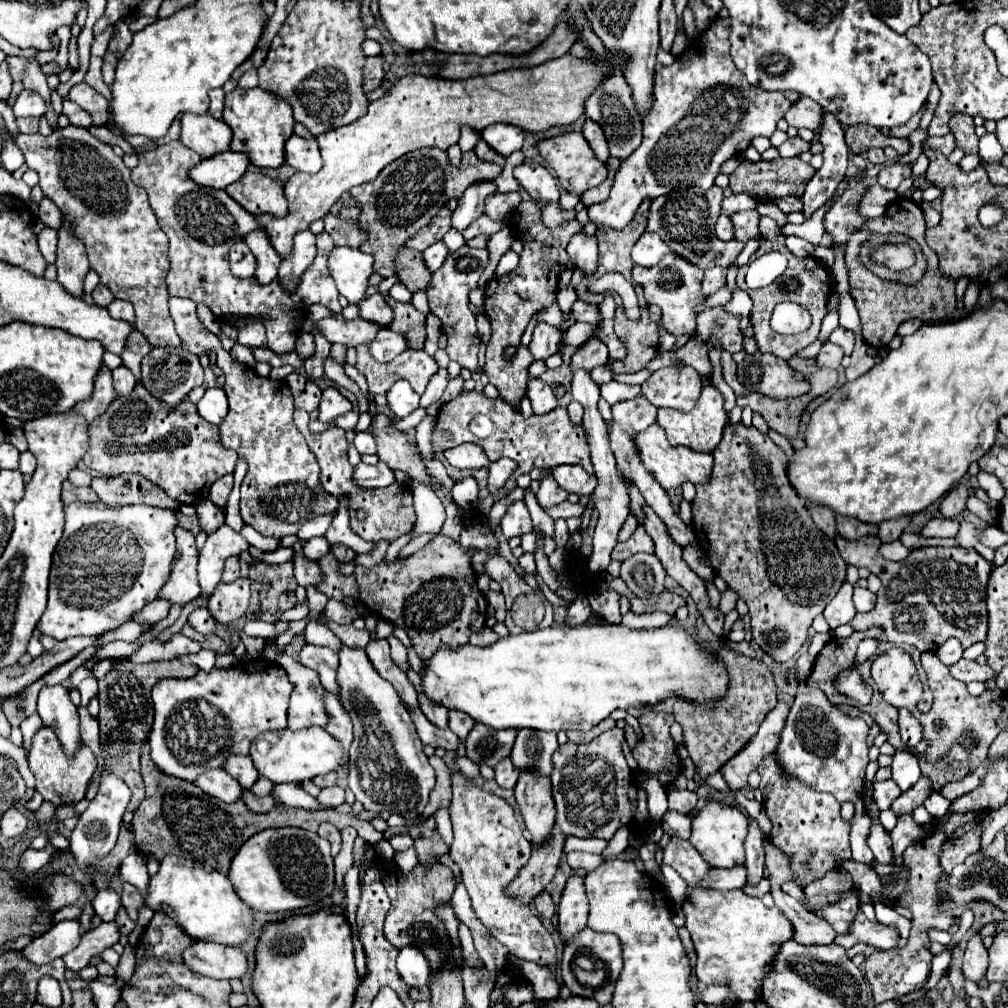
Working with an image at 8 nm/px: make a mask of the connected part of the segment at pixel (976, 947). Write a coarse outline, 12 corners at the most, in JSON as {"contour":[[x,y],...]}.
{"contour":[[975,934],[963,956],[963,974],[979,982],[987,972],[987,950]]}

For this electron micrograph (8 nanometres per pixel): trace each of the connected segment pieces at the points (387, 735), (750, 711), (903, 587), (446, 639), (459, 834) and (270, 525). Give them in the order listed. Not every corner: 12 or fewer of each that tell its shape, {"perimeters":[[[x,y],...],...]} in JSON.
{"perimeters":[[[341,646],[349,788],[417,818],[435,786],[409,712],[363,650]],[[731,648],[731,686],[715,710],[675,700],[701,778],[757,734],[777,704],[761,660]],[[835,544],[883,584],[849,622],[935,652],[985,640],[993,564],[973,548]],[[447,536],[405,562],[333,572],[353,596],[403,628],[423,662],[485,626],[467,548]],[[453,764],[449,854],[479,920],[555,970],[553,936],[505,892],[533,846],[505,800]],[[217,354],[245,456],[241,518],[295,534],[337,510],[279,380]]]}

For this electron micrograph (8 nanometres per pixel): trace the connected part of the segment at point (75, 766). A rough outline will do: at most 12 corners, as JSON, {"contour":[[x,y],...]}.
{"contour":[[43,726],[29,768],[37,792],[55,806],[85,798],[97,760],[87,746],[75,760]]}

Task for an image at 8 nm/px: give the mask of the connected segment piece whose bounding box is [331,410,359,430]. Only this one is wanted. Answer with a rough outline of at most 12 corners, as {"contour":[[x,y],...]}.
{"contour":[[351,410],[339,416],[331,425],[353,430],[359,414]]}

